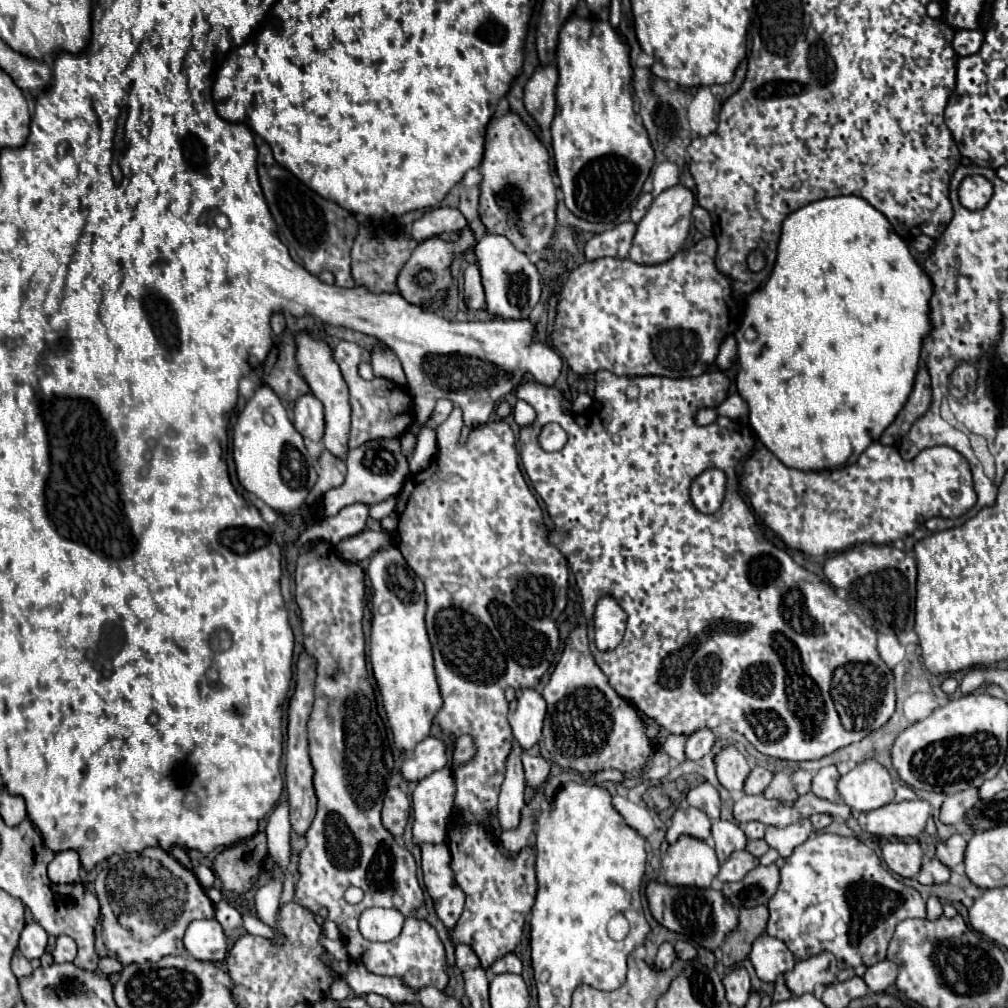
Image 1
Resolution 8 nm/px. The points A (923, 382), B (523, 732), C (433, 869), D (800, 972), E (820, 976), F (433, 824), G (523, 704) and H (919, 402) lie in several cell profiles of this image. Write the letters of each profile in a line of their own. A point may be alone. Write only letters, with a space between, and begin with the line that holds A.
A H
B G
C
D E
F

